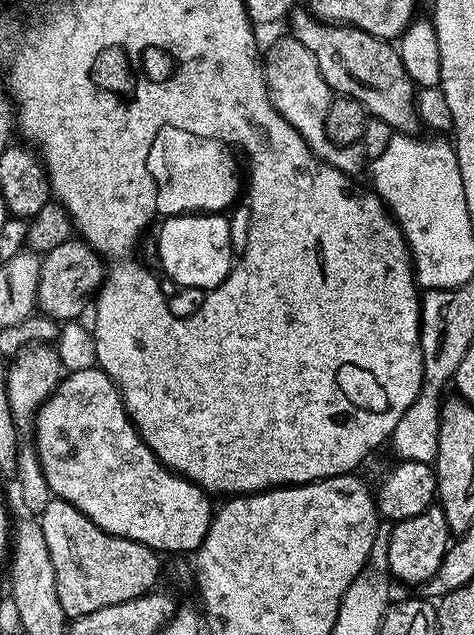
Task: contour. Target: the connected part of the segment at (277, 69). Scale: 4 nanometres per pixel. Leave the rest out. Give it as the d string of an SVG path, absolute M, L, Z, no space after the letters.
M284 34L269 49L263 52L265 81L269 87L269 97L275 110L307 142L307 146L324 164L335 166L345 175L356 177L357 172L364 173L367 168L367 157L361 144L334 144L327 130L327 110L335 99L335 94L327 86L315 62L315 54L303 46L292 34Z

